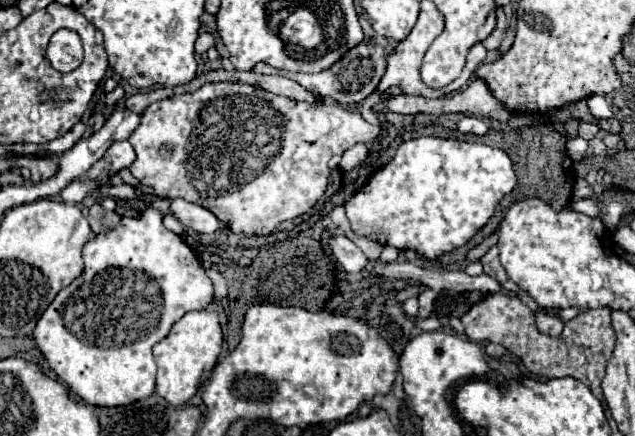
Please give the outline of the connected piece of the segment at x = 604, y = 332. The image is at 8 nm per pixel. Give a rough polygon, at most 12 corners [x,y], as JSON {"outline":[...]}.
{"outline":[[488,294],[460,320],[544,378],[572,376],[606,408],[608,308],[540,334],[520,298]]}

